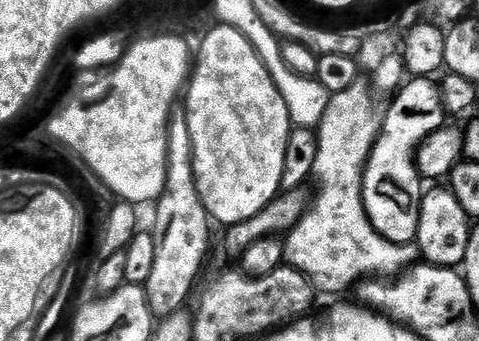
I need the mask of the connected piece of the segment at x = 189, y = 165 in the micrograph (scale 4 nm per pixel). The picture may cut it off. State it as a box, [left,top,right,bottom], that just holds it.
[144,119,212,319]

